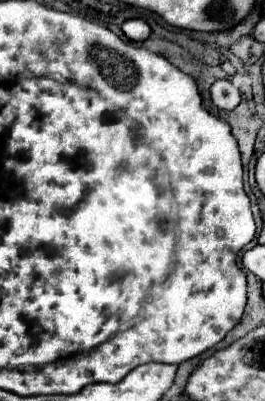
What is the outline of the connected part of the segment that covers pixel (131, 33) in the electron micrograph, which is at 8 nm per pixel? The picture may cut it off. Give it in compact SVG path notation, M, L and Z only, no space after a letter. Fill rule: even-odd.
M136 18L136 20L126 20L126 22L122 24L122 32L124 32L124 36L126 36L128 40L132 40L132 42L142 42L142 40L150 38L150 34L152 34L150 26L148 26L144 20L140 20L140 18Z

